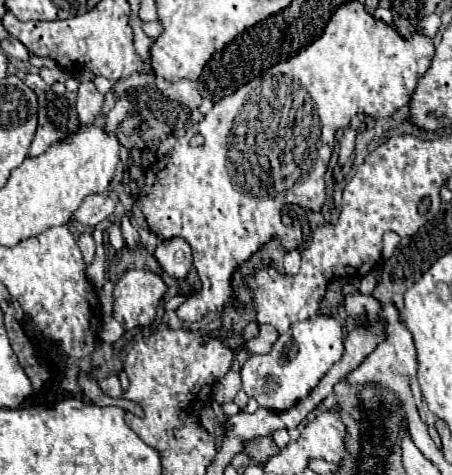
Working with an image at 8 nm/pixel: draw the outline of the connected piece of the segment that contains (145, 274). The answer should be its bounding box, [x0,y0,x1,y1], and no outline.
[113,269,167,329]

